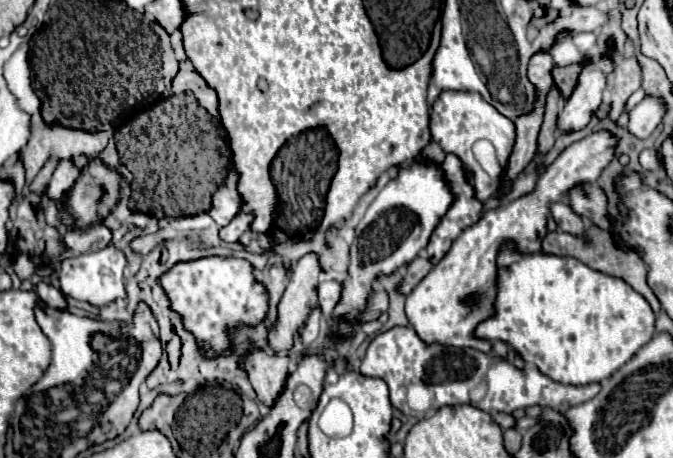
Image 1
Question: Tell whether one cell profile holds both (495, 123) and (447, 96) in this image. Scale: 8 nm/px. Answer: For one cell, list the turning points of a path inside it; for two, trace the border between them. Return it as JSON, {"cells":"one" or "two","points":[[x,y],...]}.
{"cells":"one","points":[[495,121]]}

